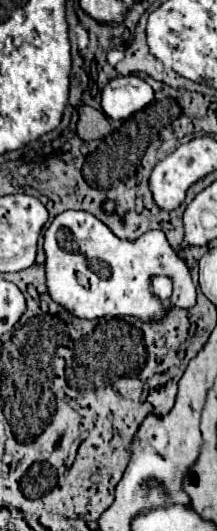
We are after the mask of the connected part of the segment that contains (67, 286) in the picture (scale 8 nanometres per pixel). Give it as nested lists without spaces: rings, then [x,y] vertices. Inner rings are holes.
[[[64,211],[48,227],[44,235],[44,251],[46,287],[50,297],[78,319],[132,315],[142,323],[158,323],[166,319],[172,307],[192,309],[196,305],[196,287],[186,263],[180,261],[184,255],[178,257],[174,253],[160,230],[149,230],[136,241],[122,241],[94,215],[86,211]]]

